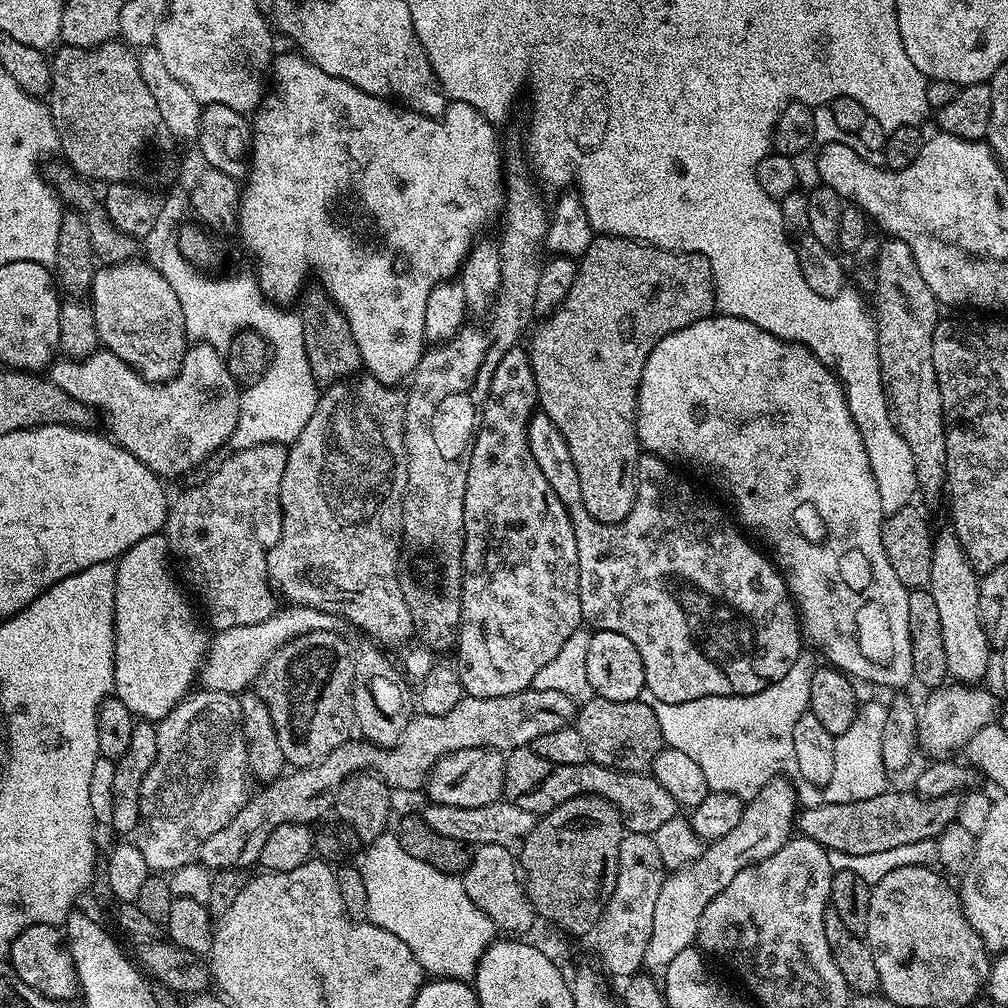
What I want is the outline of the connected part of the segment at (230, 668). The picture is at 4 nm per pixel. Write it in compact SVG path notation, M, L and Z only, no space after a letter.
M305 604L284 607L281 607L276 615L262 622L254 622L254 626L219 629L215 633L216 636L211 637L208 655L204 657L204 663L200 666L199 683L210 692L239 694L255 685L266 662L270 662L273 654L282 646L286 646L286 642L311 632L339 633L341 631L342 621L333 612L308 608Z

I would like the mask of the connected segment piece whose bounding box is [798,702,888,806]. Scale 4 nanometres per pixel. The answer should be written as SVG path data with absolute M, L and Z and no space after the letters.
M879 702L861 703L859 705L854 722L850 722L850 730L846 730L841 736L836 737L836 745L834 746L834 778L830 778L830 782L822 790L811 786L804 786L799 789L798 796L805 805L813 804L841 804L842 802L858 802L866 798L874 798L878 794L882 794L886 790L884 777L886 771L882 760L882 730L886 726L888 708Z

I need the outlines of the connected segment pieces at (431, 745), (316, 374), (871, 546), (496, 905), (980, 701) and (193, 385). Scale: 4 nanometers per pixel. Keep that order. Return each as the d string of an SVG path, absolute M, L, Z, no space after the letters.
M532 688L502 698L465 696L458 706L454 706L454 710L450 710L450 714L413 715L406 730L402 730L397 744L381 746L370 744L363 738L349 738L316 764L308 768L293 767L265 783L261 787L264 789L248 799L242 810L238 810L238 814L234 814L234 818L230 818L230 822L218 830L218 834L210 834L210 838L202 842L198 853L199 863L209 870L248 870L251 864L259 861L266 838L270 838L278 826L311 825L312 820L333 807L335 792L342 782L357 772L375 774L393 790L401 788L404 792L412 792L427 781L432 767L446 754L467 748L495 748L497 752L507 754L513 748L527 748L532 745L534 738L550 734L550 730L569 727L575 721L577 707L573 697L558 694L558 690Z
M322 286L312 287L305 287L298 300L306 358L309 359L310 370L318 385L338 384L341 380L355 377L361 371L358 342L354 342L354 334L350 330L350 322L346 322L346 314L333 302L326 289Z
M713 314L682 330L674 330L674 334L666 334L666 338L662 338L662 342L658 342L654 350L650 350L650 358L646 358L636 403L636 433L645 453L661 456L669 462L681 460L692 468L700 468L706 479L713 480L732 499L732 504L736 507L735 519L763 545L772 563L779 568L784 583L788 585L788 595L796 606L807 643L809 640L814 647L821 648L828 659L825 661L831 667L840 669L856 680L868 680L880 690L900 688L903 684L913 683L909 589L898 582L898 574L894 574L894 566L890 566L890 558L886 558L886 550L882 546L886 513L882 510L882 498L878 498L878 482L874 482L862 434L858 434L858 426L850 414L844 385L835 372L827 368L810 349L803 344L790 344L787 340L780 340L774 334L754 326L754 322L723 314Z
M497 844L479 845L473 851L470 866L462 873L462 879L466 886L466 894L470 894L474 906L478 906L478 910L486 913L501 933L518 934L514 932L524 932L532 923L537 923L536 910L528 901L513 849L503 848Z
M941 686L927 693L928 701L918 708L919 732L918 744L921 749L929 752L929 757L944 758L955 748L963 749L970 742L978 730L988 724L997 723L1002 701L992 692L987 692L984 686Z
M193 343L178 374L165 384L146 382L107 350L97 350L85 360L57 359L51 372L51 384L90 410L97 408L108 423L111 439L161 478L194 471L207 456L227 445L238 422L241 385L230 374L222 352L212 345Z

